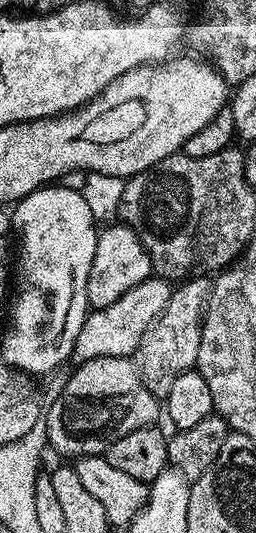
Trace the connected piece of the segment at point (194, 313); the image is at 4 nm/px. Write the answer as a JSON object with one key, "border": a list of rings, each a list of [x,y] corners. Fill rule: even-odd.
{"border":[[[192,277],[181,282],[175,288],[162,313],[146,329],[142,341],[138,345],[134,362],[136,372],[140,375],[142,385],[150,389],[150,393],[157,397],[166,397],[174,381],[182,377],[182,373],[193,370],[196,367],[198,357],[198,345],[200,344],[200,324],[204,318],[206,296],[210,287],[200,277]]]}

